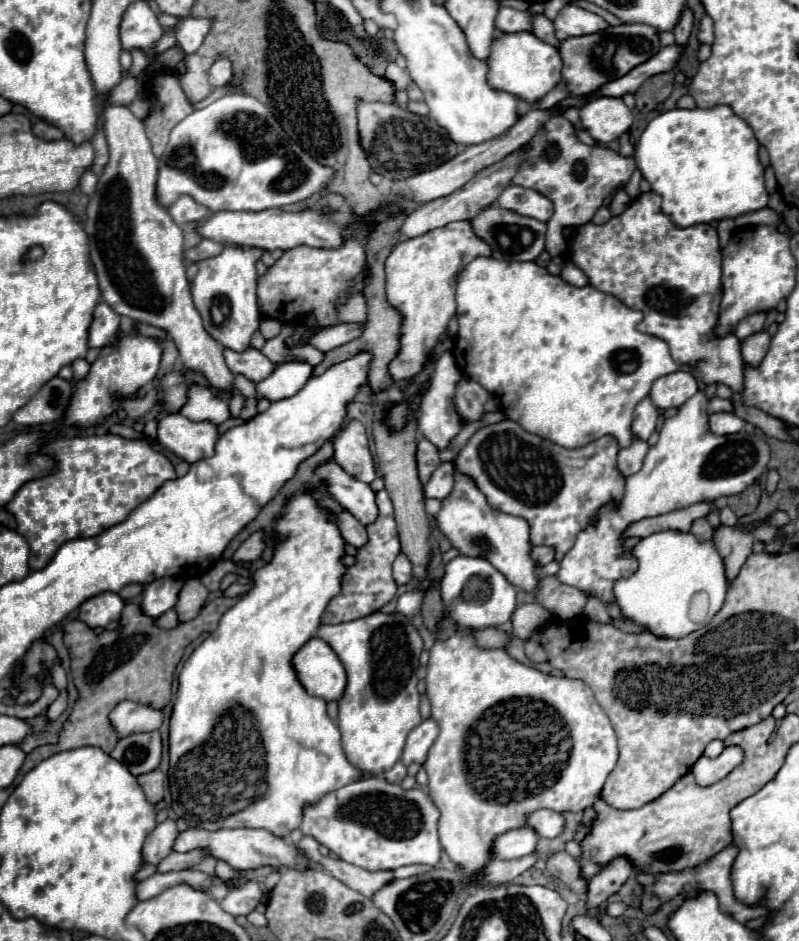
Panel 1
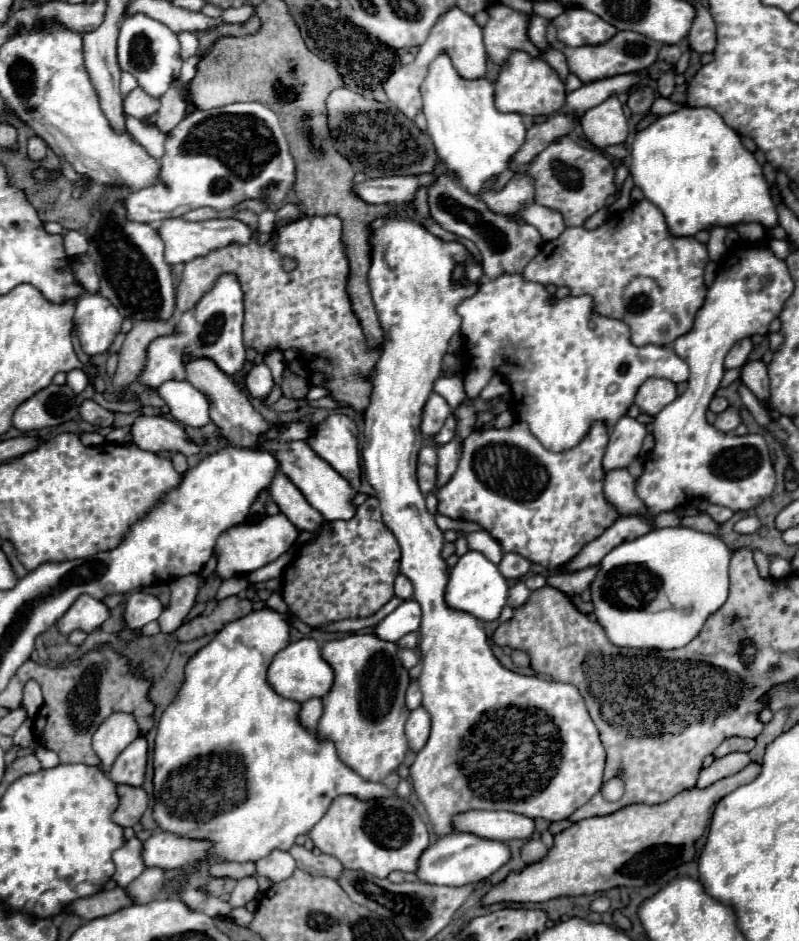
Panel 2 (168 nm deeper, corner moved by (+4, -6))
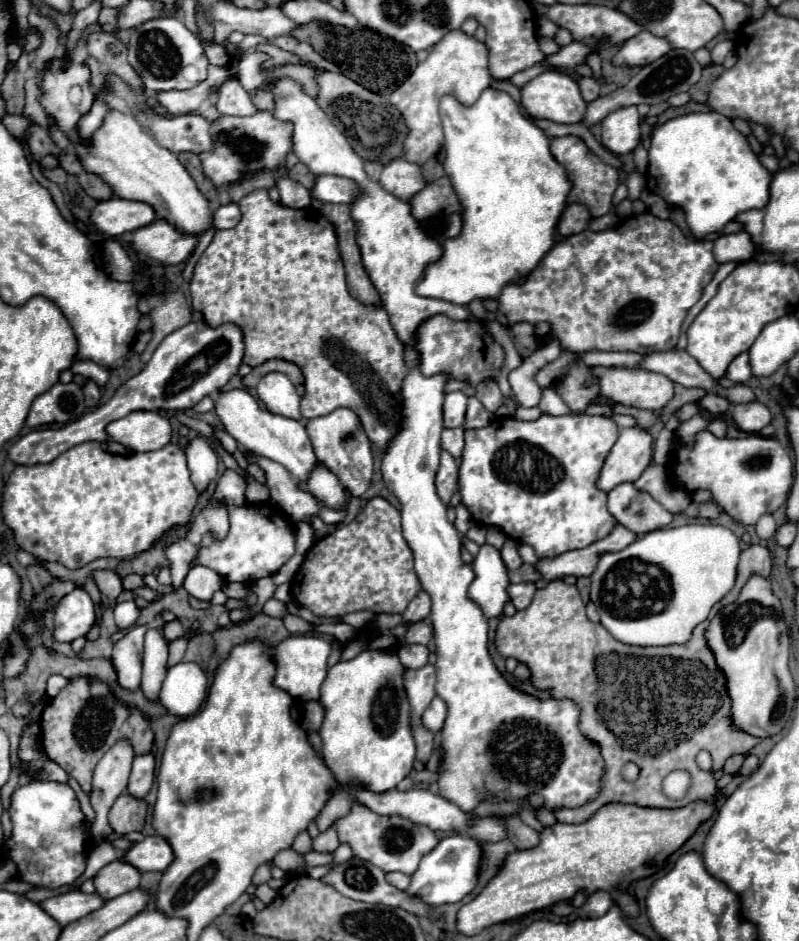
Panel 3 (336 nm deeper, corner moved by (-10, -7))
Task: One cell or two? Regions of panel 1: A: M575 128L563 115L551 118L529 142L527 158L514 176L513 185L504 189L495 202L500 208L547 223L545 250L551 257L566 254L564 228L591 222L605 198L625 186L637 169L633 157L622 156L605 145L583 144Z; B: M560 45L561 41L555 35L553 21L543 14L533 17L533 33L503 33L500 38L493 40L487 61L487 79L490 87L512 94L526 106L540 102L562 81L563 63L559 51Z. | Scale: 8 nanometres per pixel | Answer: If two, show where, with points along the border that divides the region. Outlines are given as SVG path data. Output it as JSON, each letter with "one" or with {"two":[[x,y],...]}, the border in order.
{"A":{"two":[[513,185],[517,184],[535,189],[551,201],[553,213],[546,222]]},"B":{"two":[[533,32],[543,41],[558,48]]}}

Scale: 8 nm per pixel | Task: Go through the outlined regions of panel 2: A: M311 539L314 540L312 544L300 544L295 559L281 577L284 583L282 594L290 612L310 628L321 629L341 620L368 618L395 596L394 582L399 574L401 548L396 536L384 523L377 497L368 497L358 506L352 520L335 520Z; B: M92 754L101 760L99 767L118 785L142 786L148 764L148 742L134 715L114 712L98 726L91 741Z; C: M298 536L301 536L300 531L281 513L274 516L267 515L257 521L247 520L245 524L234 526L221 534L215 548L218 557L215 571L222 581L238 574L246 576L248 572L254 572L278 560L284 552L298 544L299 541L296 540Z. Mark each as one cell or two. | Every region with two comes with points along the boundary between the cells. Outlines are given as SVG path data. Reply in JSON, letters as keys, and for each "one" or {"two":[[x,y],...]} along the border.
{"A":"one","B":{"two":[[143,734],[138,735],[113,760],[108,772]]},"C":"one"}

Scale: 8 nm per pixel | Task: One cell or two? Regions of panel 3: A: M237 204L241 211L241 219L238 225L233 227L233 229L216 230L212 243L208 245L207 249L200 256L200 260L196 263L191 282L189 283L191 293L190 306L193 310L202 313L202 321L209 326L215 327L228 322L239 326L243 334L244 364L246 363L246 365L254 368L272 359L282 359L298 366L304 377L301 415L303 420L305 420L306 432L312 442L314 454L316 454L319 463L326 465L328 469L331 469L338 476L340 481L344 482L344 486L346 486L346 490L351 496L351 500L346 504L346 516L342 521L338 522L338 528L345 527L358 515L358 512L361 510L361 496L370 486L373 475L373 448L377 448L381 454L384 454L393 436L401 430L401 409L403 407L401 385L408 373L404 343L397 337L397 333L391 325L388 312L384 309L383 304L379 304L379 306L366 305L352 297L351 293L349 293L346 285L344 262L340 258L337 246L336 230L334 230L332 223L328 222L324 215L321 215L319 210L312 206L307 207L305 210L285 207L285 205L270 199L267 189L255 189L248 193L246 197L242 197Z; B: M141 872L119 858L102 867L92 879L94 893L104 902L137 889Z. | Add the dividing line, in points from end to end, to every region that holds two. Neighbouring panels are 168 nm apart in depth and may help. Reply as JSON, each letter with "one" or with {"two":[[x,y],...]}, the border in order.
{"A":{"two":[[305,420],[326,414],[334,408],[349,408],[359,419],[367,439],[373,447]]},"B":"one"}

